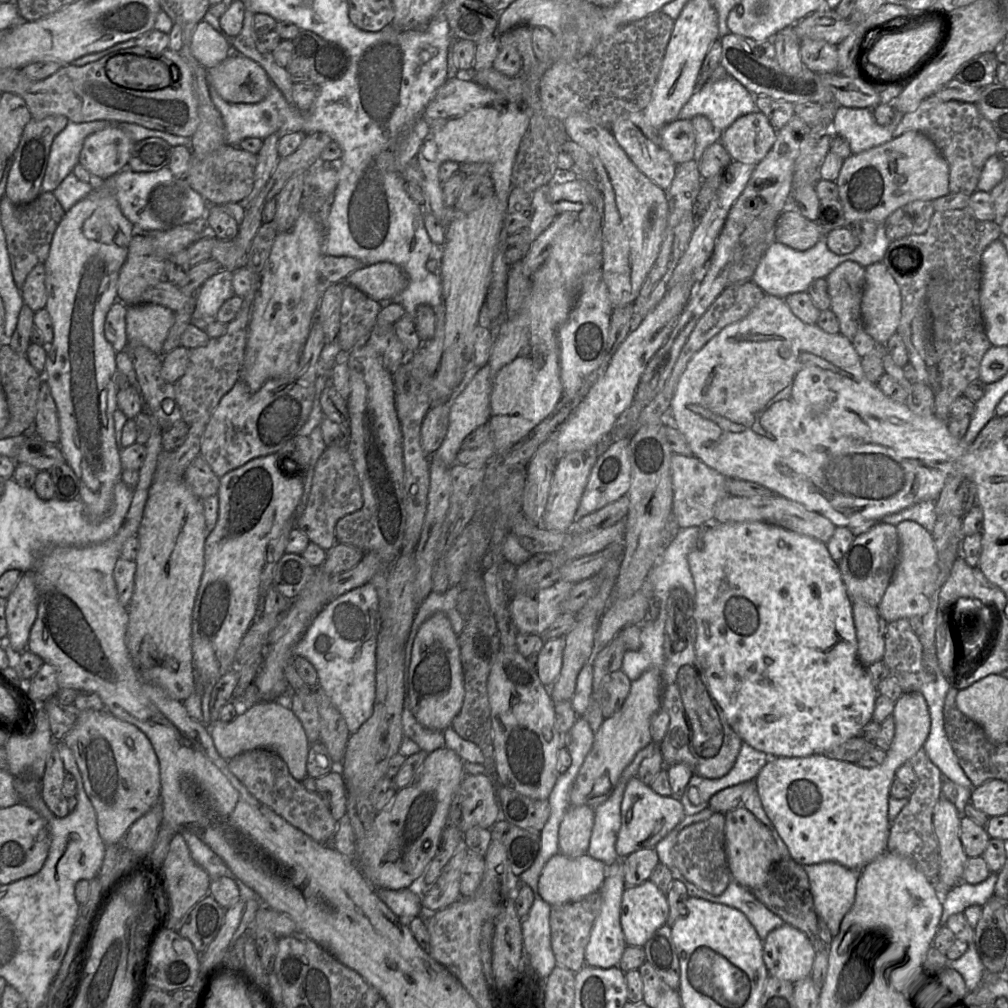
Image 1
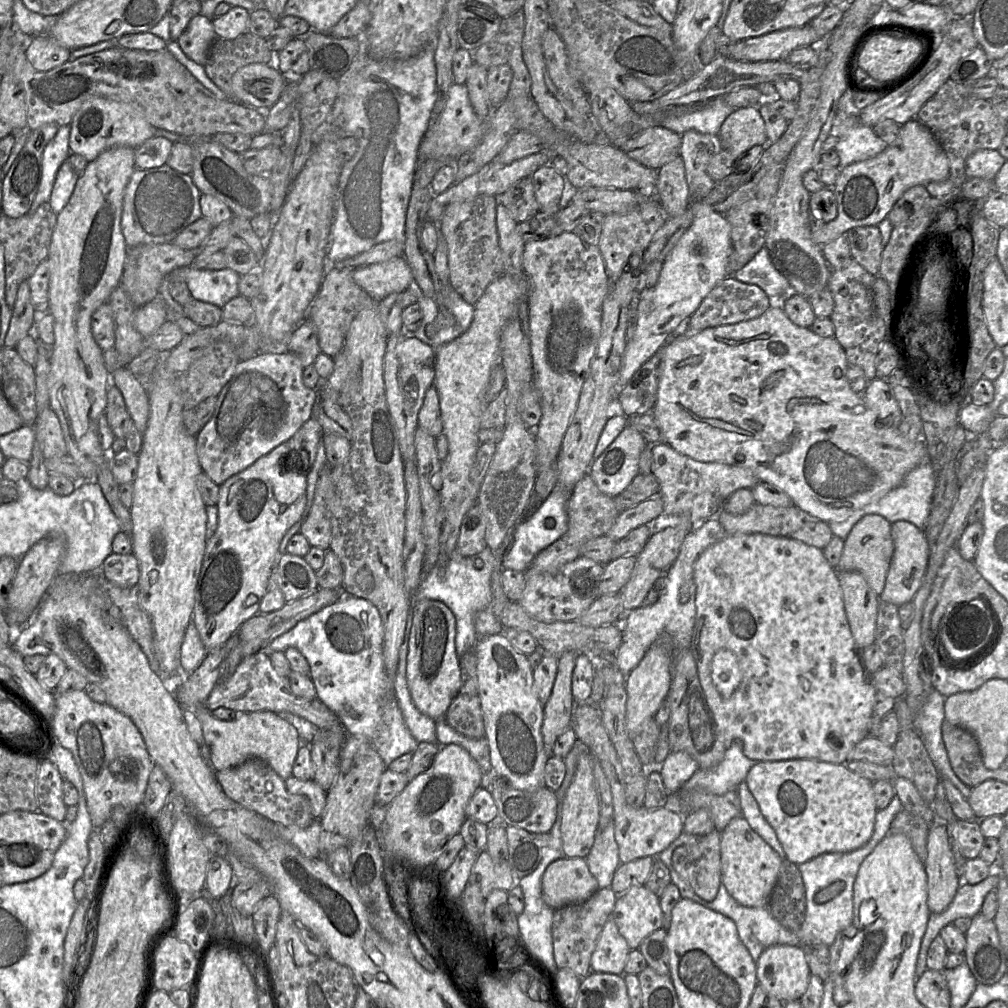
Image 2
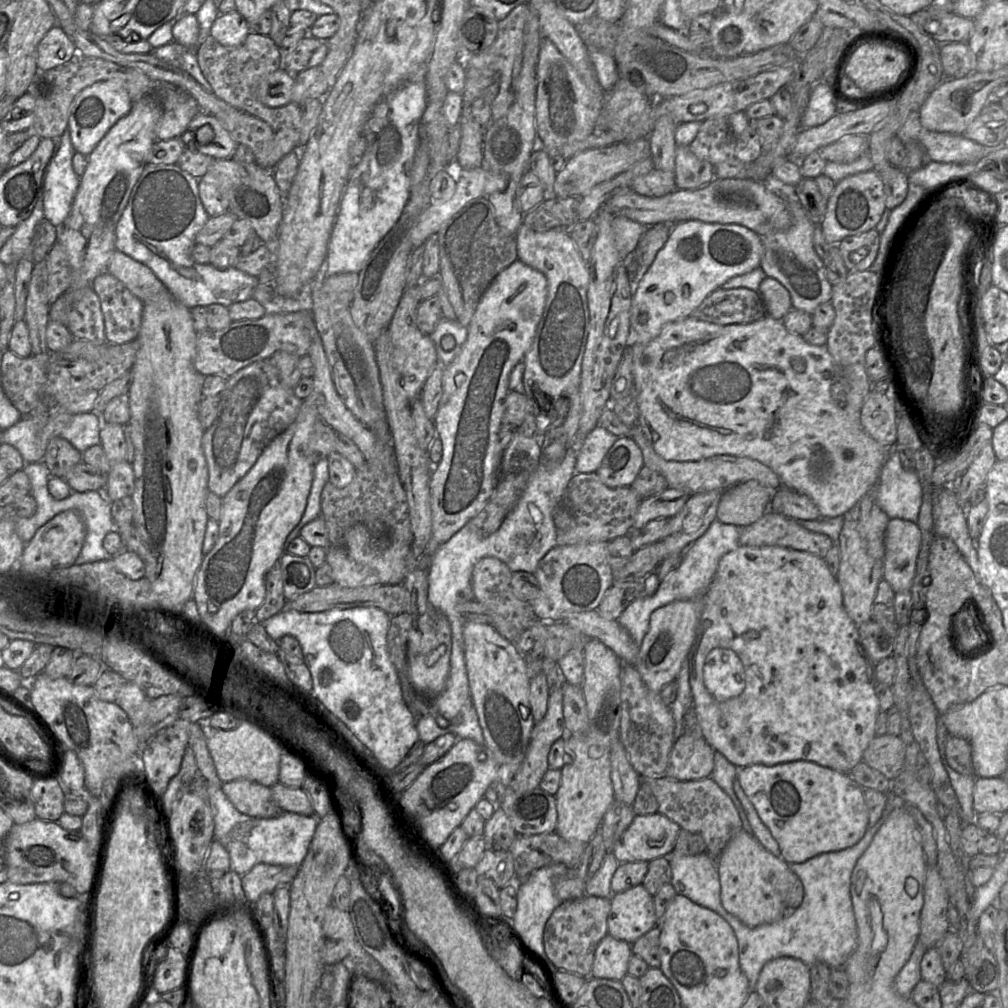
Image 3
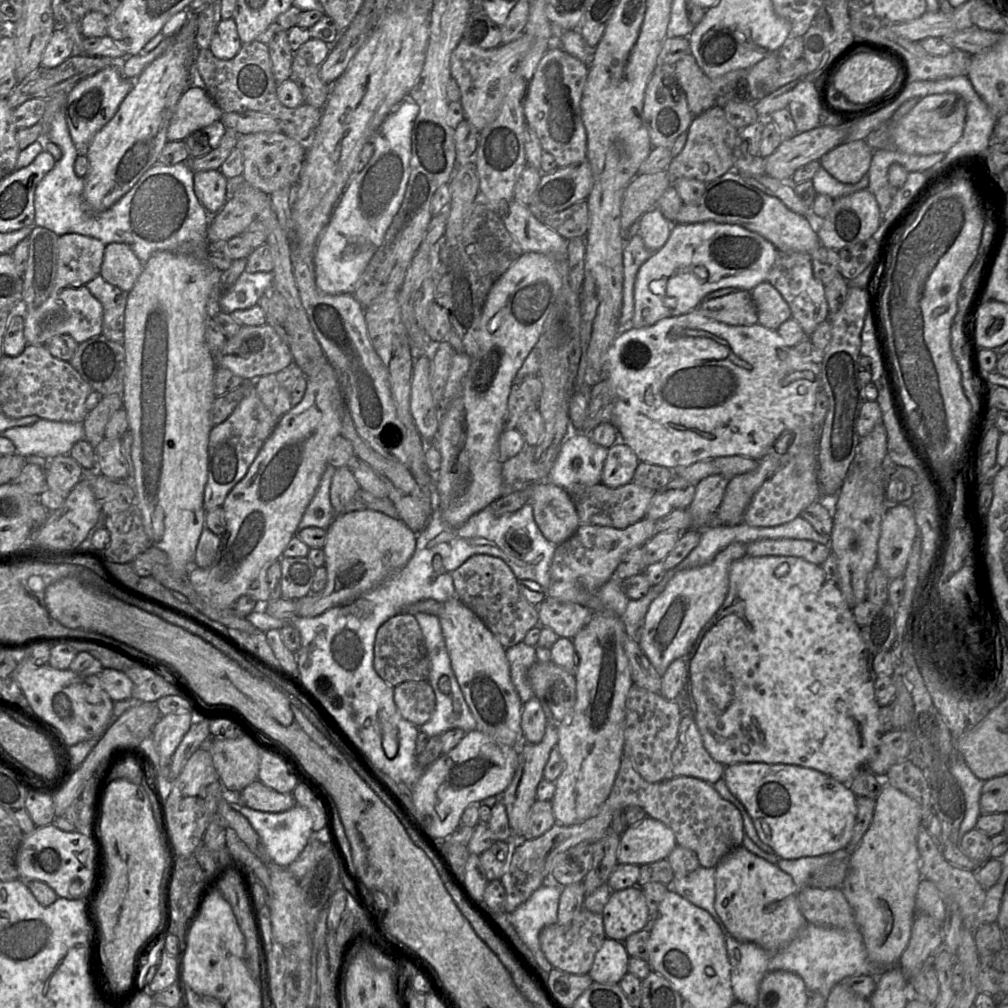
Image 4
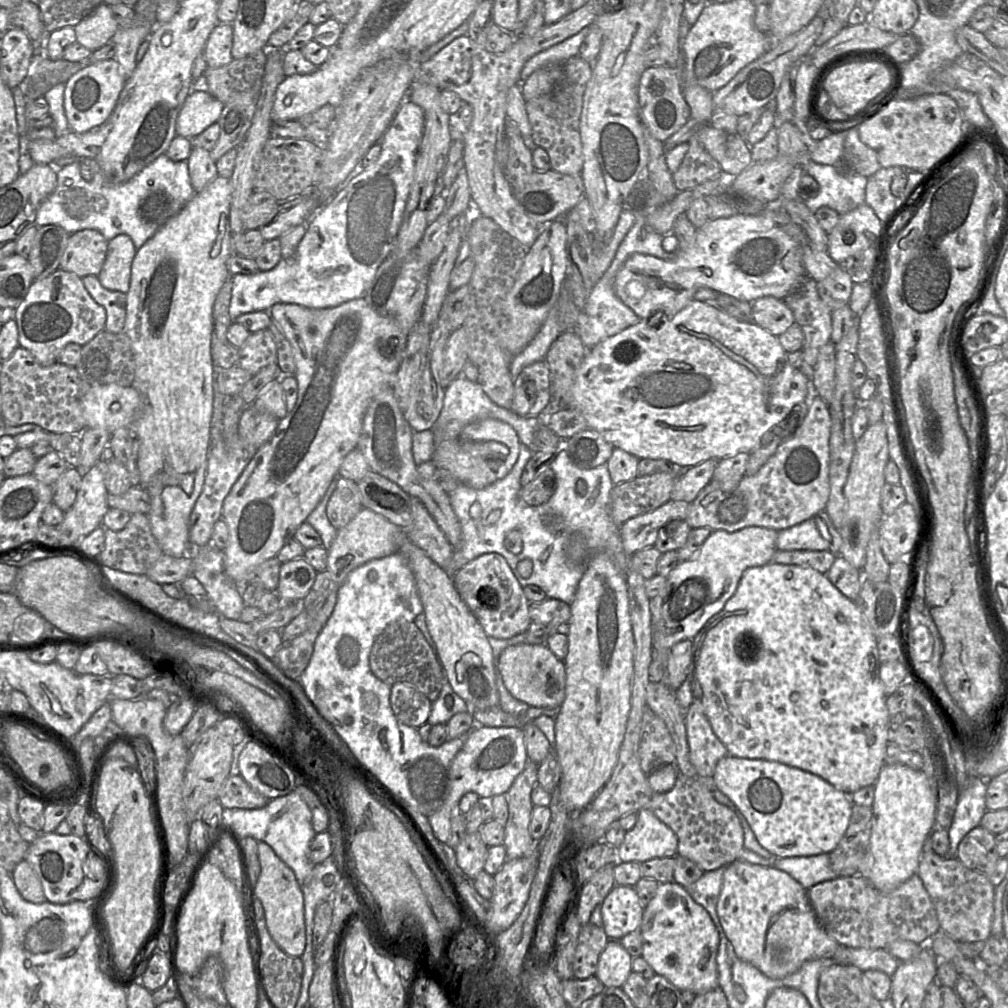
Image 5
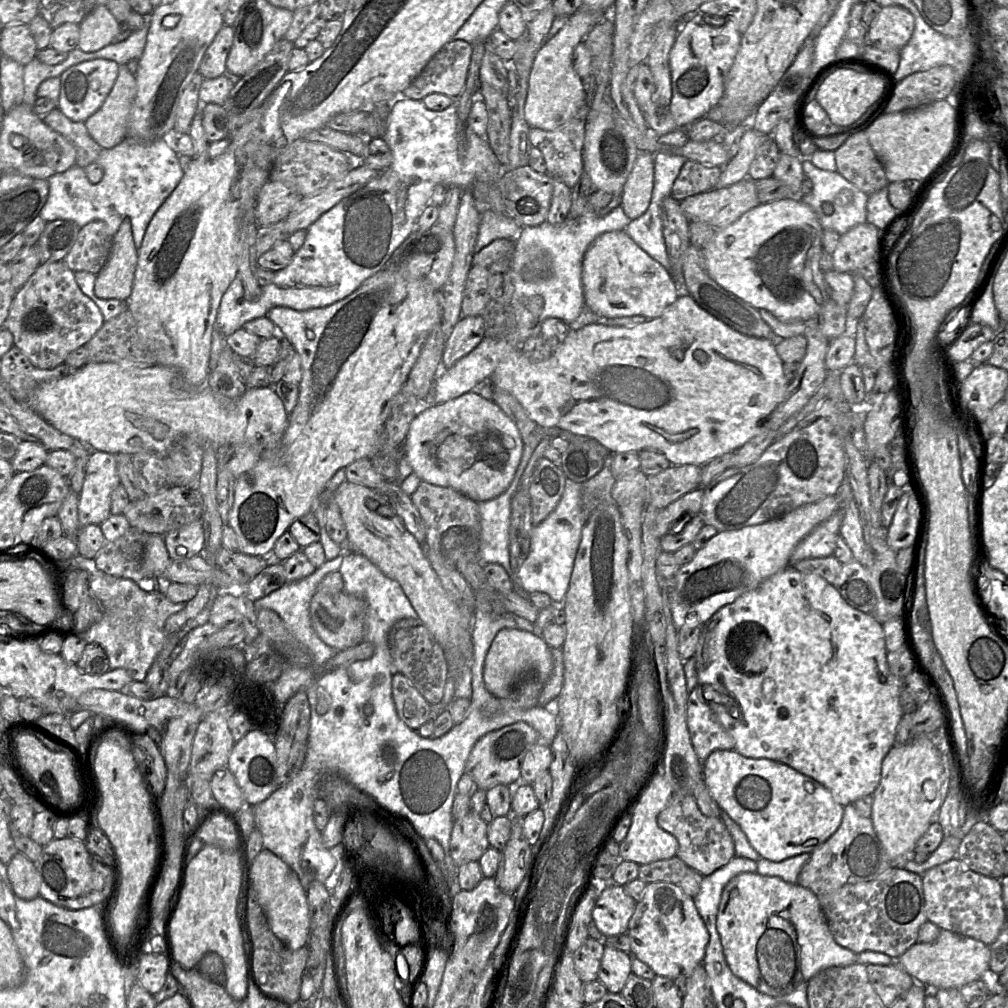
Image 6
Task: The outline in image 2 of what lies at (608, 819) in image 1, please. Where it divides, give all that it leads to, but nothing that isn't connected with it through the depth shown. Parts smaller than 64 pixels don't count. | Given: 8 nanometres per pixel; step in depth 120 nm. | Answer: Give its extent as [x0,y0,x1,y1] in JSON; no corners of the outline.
[585,821,621,889]

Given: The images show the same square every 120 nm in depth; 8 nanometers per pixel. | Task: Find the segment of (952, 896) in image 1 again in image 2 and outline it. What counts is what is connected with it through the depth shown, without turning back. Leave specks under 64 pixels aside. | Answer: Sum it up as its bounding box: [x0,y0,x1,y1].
[916,870,999,978]

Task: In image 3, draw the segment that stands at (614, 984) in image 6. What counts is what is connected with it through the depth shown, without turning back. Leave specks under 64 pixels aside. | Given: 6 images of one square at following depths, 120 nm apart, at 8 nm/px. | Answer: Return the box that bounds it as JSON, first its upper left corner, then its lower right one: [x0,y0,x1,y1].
[591,934,631,981]

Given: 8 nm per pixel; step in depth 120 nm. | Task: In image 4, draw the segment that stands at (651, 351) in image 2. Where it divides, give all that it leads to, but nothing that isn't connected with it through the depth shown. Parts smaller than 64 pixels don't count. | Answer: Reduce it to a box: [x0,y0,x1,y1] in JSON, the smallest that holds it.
[630,221,779,327]

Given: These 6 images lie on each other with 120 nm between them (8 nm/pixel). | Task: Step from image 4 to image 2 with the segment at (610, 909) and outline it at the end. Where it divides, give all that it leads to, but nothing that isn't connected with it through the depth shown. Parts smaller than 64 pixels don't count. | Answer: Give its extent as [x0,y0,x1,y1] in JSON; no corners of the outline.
[611,885,663,950]

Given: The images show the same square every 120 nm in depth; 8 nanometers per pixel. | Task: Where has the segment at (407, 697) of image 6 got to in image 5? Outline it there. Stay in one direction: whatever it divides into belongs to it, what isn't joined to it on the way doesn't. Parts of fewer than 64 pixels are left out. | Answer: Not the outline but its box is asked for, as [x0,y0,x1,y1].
[390,684,433,728]

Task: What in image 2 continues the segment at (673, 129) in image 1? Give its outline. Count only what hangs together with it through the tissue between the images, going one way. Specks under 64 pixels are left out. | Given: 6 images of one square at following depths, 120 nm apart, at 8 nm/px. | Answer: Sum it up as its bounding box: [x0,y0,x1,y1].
[620,125,681,170]

